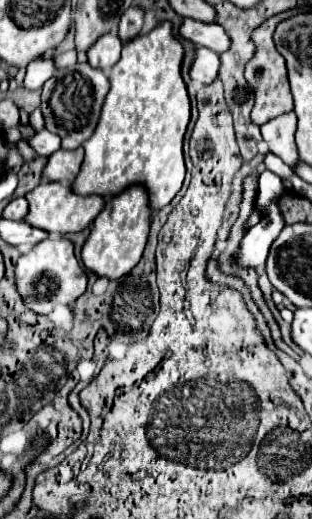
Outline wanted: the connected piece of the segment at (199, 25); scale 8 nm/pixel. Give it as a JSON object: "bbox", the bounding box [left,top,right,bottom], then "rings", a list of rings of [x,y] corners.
{"bbox":[179,19,231,53],"rings":[[[183,19],[181,27],[179,27],[179,35],[199,47],[207,47],[215,53],[223,53],[225,49],[229,49],[231,39],[227,37],[225,29],[217,23],[203,23],[203,21],[195,21],[195,19]]]}

